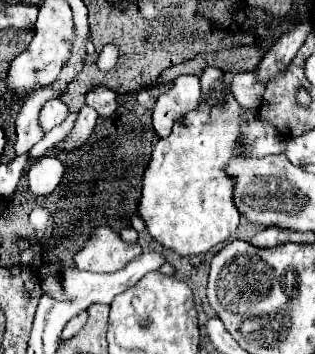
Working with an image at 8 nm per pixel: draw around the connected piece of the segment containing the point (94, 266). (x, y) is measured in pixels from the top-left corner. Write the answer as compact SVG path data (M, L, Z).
M96 227L84 249L74 257L76 267L90 273L114 273L142 255L140 245L126 245L112 229Z

